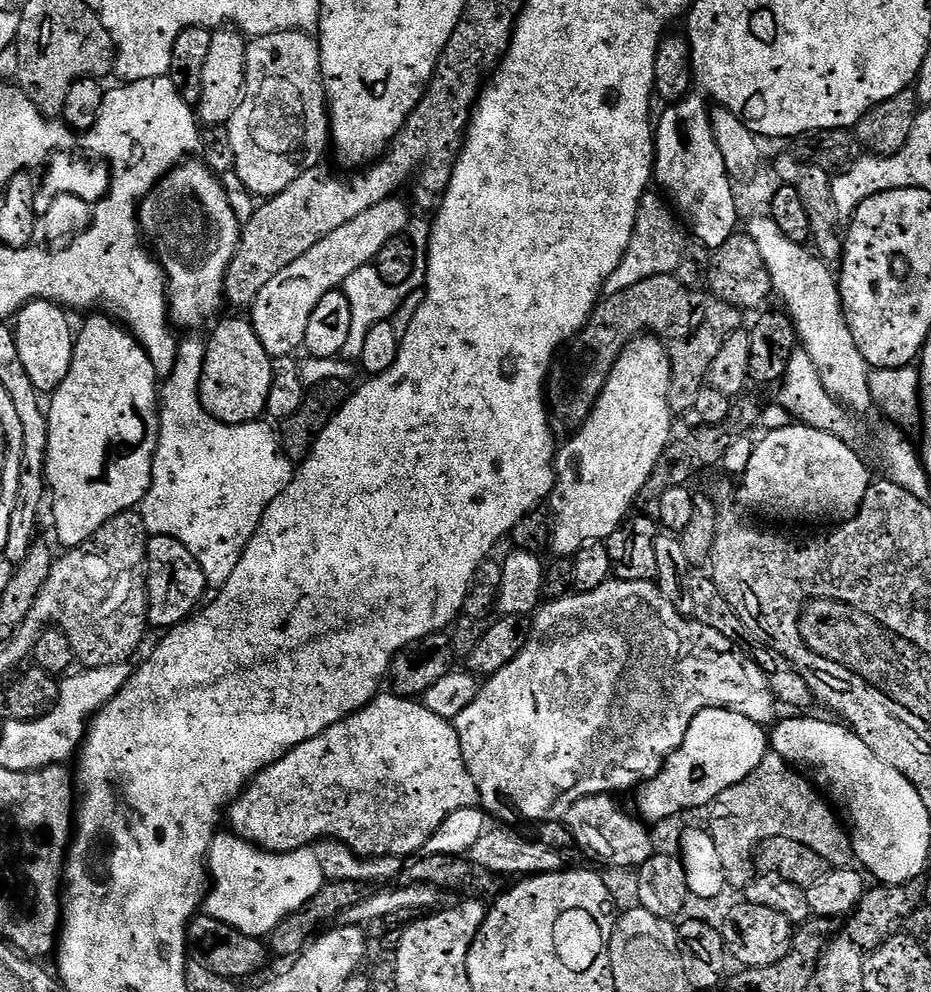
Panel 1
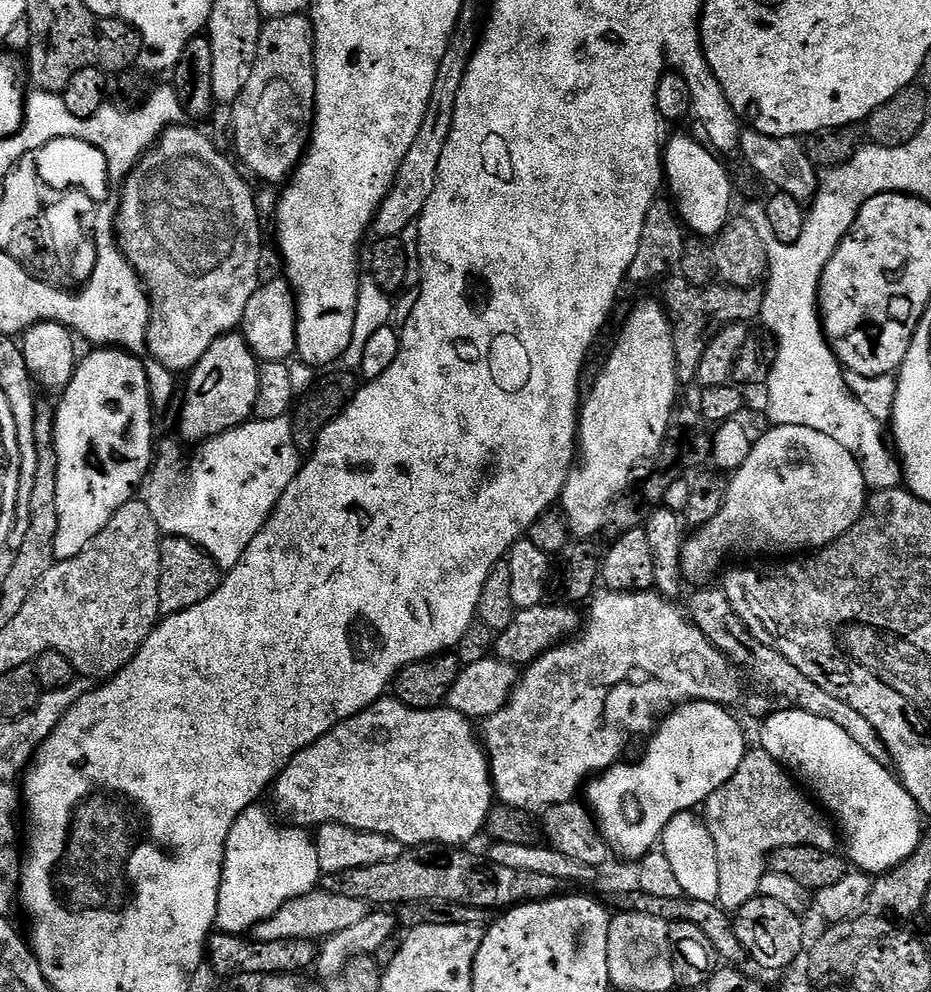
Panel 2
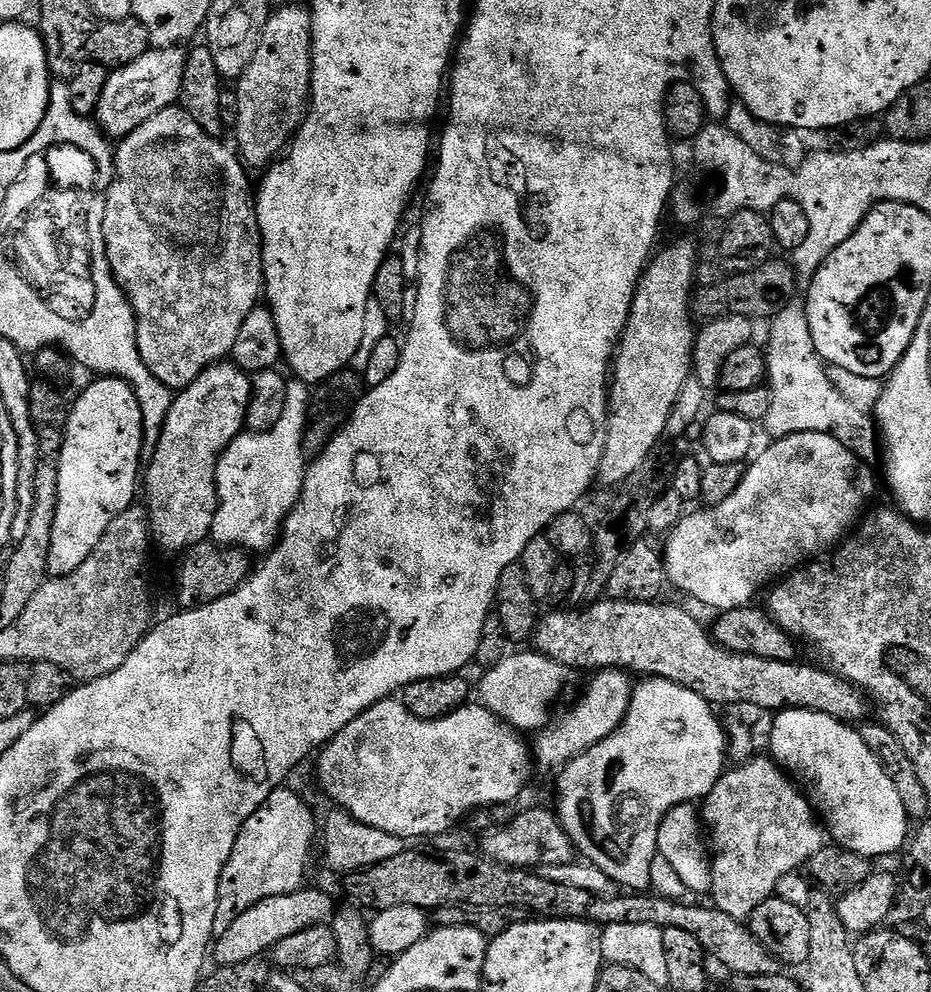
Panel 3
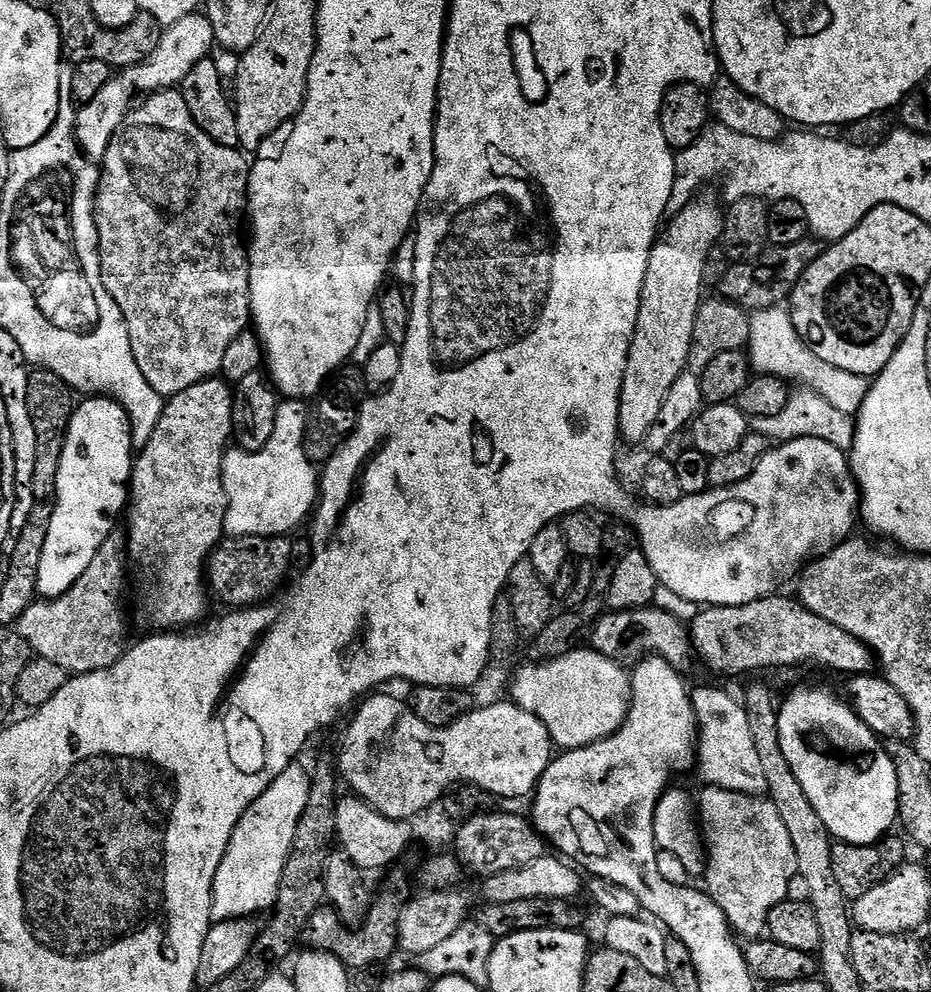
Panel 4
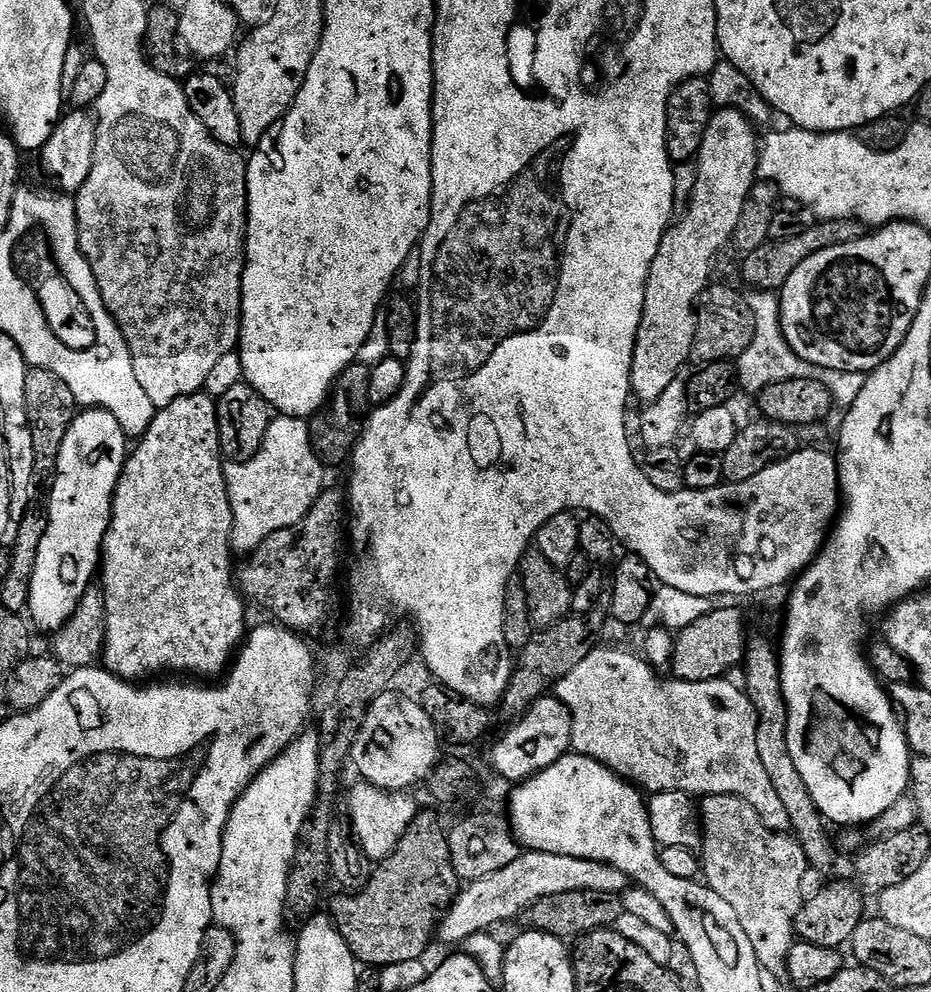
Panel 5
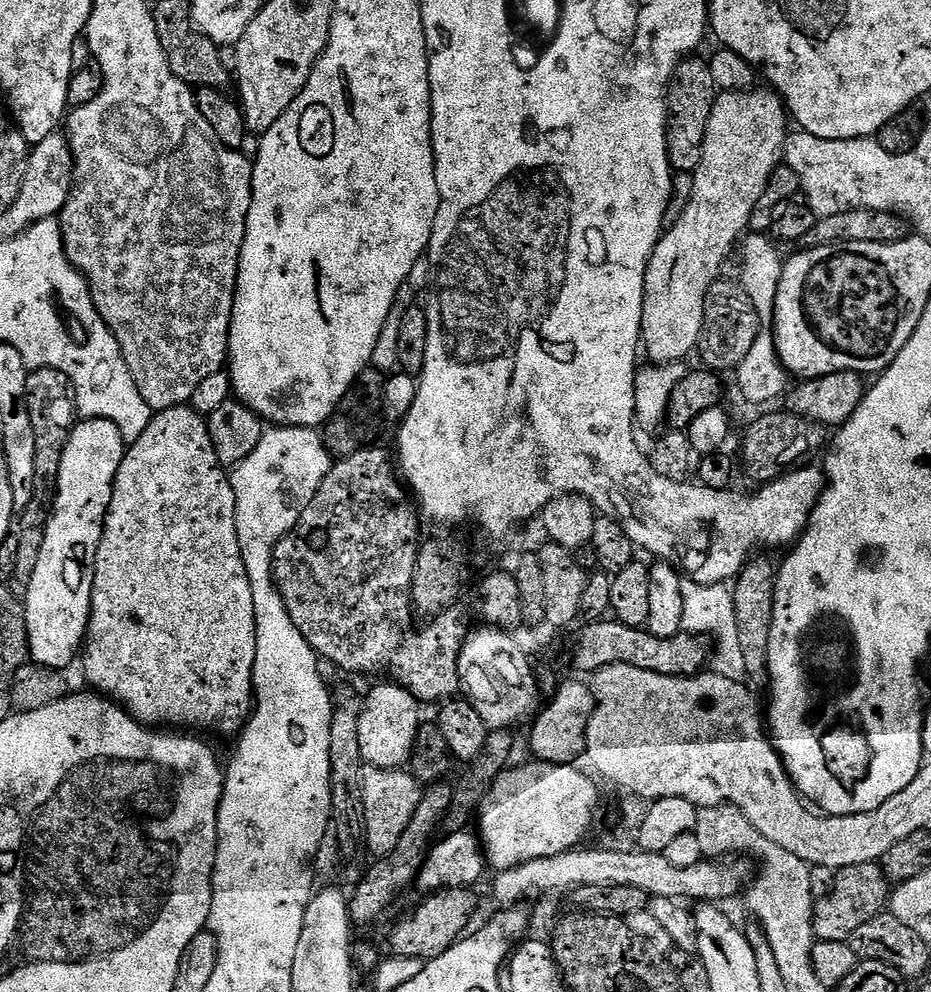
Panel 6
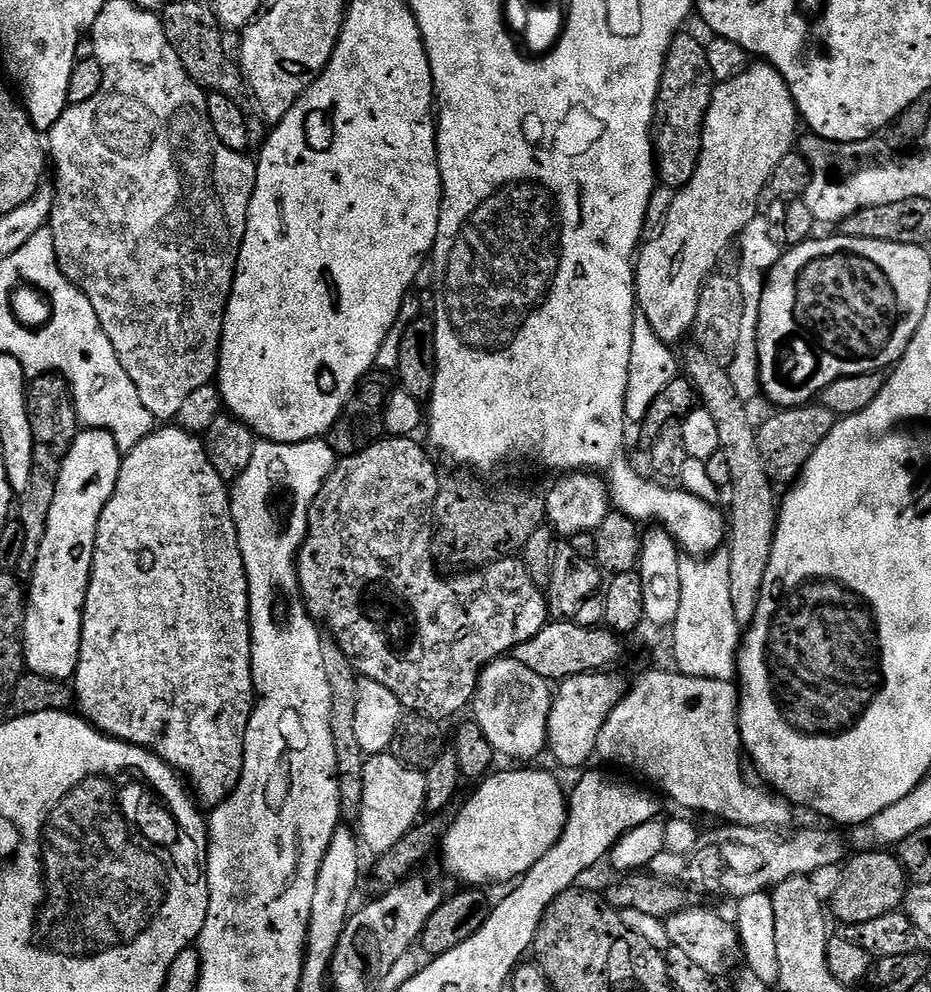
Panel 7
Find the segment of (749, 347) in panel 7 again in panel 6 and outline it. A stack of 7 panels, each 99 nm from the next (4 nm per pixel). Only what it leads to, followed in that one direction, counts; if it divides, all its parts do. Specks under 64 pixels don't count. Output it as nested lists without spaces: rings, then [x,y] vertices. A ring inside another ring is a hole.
[[[763,233],[747,235],[741,241],[741,246],[742,266],[738,283],[751,305],[754,306],[755,316],[759,320],[760,331],[755,336],[754,344],[746,354],[746,358],[734,370],[734,377],[736,376],[736,386],[743,400],[754,406],[760,406],[772,401],[780,394],[782,396],[785,391],[784,386],[788,382],[787,373],[777,358],[775,331],[772,322],[778,282],[781,281],[781,274],[784,269],[784,258],[776,250],[777,245]]]

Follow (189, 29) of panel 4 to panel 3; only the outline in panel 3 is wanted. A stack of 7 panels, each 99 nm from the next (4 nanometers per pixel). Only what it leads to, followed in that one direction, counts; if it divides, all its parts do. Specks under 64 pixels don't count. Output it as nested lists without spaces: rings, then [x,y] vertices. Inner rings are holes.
[[[180,46],[153,47],[142,54],[142,58],[130,62],[124,68],[115,69],[108,77],[94,113],[104,135],[108,138],[129,136],[134,129],[142,126],[142,122],[146,122],[146,118],[154,118],[154,114],[173,107],[180,99],[187,57],[188,52]]]

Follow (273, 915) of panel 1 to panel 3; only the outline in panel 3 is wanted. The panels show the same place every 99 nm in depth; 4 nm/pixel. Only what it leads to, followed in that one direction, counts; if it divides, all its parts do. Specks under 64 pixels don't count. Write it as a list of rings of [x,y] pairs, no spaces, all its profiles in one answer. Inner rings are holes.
[[[281,786],[242,826],[238,842],[222,870],[216,903],[216,922],[221,929],[230,926],[238,914],[250,910],[262,898],[299,892],[305,883],[308,855],[312,852],[312,835],[318,832],[318,820],[312,817],[308,804],[295,796],[288,786]]]

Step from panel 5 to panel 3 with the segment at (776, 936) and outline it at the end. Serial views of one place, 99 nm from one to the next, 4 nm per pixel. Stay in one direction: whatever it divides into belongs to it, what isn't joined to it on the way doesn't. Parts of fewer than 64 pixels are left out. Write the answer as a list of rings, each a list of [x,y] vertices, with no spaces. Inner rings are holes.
[[[767,755],[759,756],[743,761],[733,772],[732,769],[725,771],[714,790],[710,790],[710,794],[702,801],[702,824],[710,837],[711,903],[730,914],[730,918],[743,921],[747,921],[754,910],[762,906],[762,902],[776,895],[780,878],[791,872],[800,872],[811,856],[826,846],[825,829],[818,823],[807,795],[789,779],[785,769],[775,760]]]

